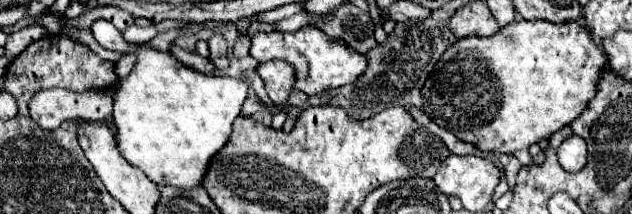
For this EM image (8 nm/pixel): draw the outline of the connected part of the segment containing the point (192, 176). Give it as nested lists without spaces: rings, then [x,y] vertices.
[[[107,20],[91,24],[95,40],[118,52],[137,54],[137,64],[113,92],[113,120],[117,124],[117,146],[125,160],[139,168],[153,184],[169,184],[181,190],[203,186],[213,156],[229,142],[231,124],[241,114],[247,98],[247,82],[229,76],[205,76],[185,68],[169,52],[133,46]]]

